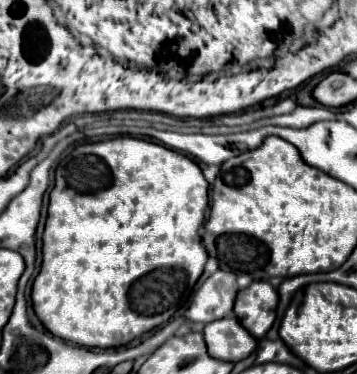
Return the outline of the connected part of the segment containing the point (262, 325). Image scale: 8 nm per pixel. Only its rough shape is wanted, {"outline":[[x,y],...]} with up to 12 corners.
{"outline":[[266,280],[238,292],[234,314],[256,340],[276,318]]}

